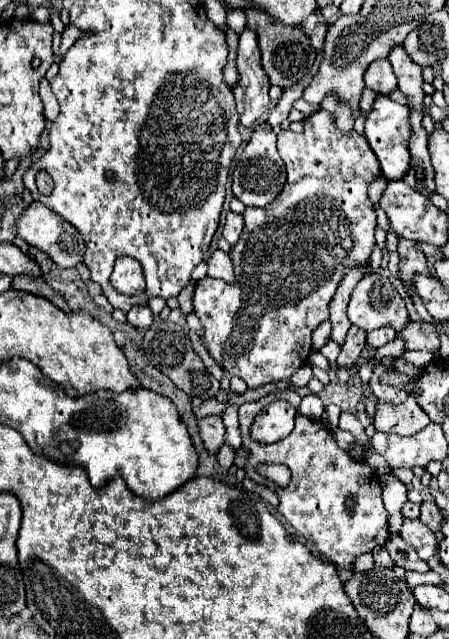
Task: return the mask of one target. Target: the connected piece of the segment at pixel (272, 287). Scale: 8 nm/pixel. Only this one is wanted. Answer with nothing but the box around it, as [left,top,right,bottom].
[193,110,381,388]

